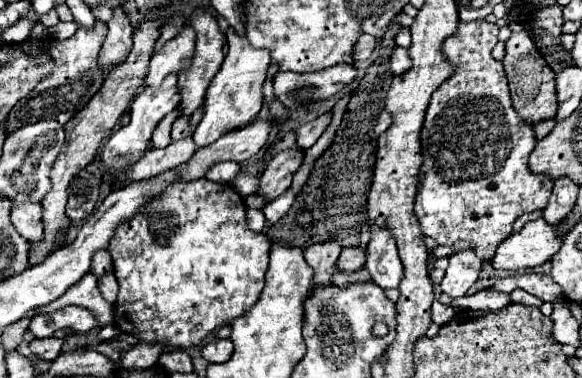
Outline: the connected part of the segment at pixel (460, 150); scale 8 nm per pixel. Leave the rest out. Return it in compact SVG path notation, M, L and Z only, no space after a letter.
M479 18L473 22L459 22L457 32L445 38L441 52L445 60L451 62L453 74L431 94L431 102L425 112L421 128L423 164L415 196L415 216L425 236L433 238L441 246L451 246L461 240L469 242L481 260L493 258L497 246L511 234L517 216L545 208L553 188L553 180L547 174L535 174L527 166L537 138L533 126L519 118L511 106L503 64L491 56L491 50L497 44L497 32L499 28L495 24Z

